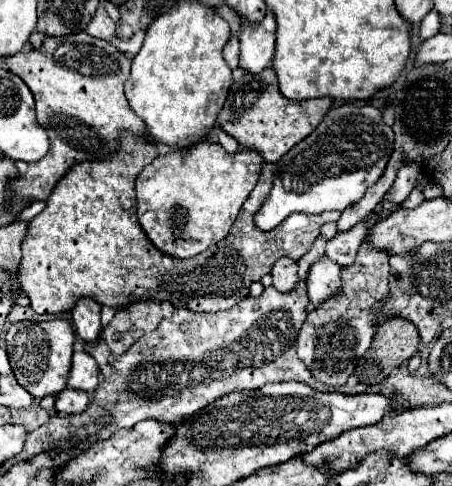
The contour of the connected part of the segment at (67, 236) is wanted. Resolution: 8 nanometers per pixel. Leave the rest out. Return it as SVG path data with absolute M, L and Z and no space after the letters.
M120 131L118 139L120 147L110 159L74 163L50 193L46 209L28 223L18 279L30 299L30 307L40 315L70 311L80 297L92 297L108 307L156 299L182 303L192 311L230 309L248 295L250 283L270 273L276 259L290 257L298 261L310 251L320 235L320 227L340 217L340 211L318 215L292 213L272 231L260 231L254 215L266 201L276 173L276 163L264 163L260 181L248 195L224 241L190 259L166 255L150 243L136 217L134 181L158 157L156 145L132 131Z

